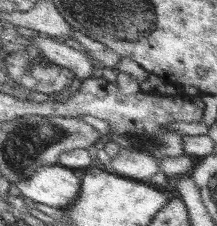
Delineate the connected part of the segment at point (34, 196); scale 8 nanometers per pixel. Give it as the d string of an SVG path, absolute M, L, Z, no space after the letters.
M40 166L30 178L22 178L16 184L22 198L50 208L72 208L80 190L80 178L74 176L72 168L64 166Z

